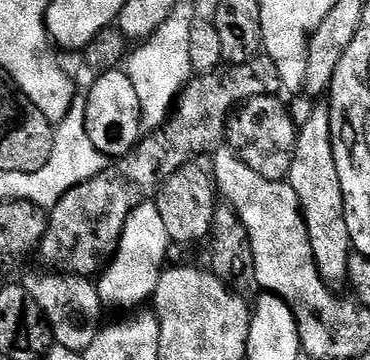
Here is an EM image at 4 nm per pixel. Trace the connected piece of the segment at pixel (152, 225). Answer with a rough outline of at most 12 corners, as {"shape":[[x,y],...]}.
{"shape":[[154,201],[126,220],[96,287],[104,307],[154,295],[171,247]]}

